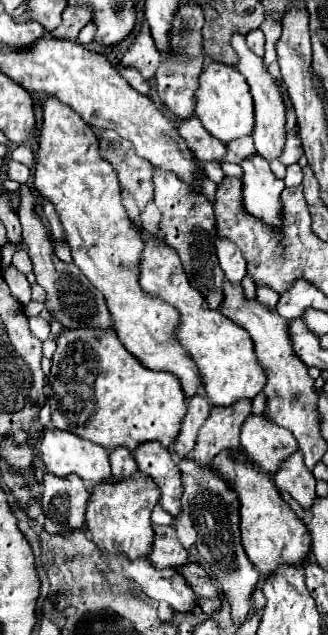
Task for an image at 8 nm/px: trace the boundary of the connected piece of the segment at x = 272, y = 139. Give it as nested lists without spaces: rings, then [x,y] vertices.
[[[238,36],[232,38],[232,46],[236,50],[236,54],[240,56],[240,62],[238,62],[238,70],[240,74],[246,78],[248,86],[250,86],[250,92],[252,92],[252,98],[254,98],[254,118],[256,118],[256,126],[254,126],[254,144],[256,144],[256,150],[262,158],[266,160],[274,160],[274,158],[280,158],[282,150],[284,150],[284,142],[286,142],[286,118],[284,118],[284,102],[280,98],[280,92],[278,92],[278,86],[274,84],[272,76],[268,74],[268,70],[264,68],[264,62],[262,58],[254,56],[254,52],[246,46],[246,40],[244,36]]]

